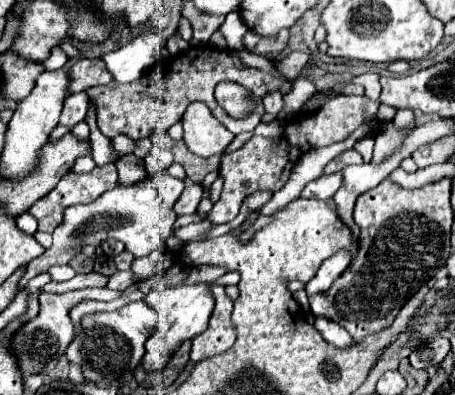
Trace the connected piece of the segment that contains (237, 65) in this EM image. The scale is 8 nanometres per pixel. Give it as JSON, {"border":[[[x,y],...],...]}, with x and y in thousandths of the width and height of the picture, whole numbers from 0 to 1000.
{"border":[[[429,114],[429,119],[415,119],[411,129],[393,134],[389,144],[371,149],[371,165],[358,185],[358,200],[345,205],[345,210],[310,210],[310,205],[297,205],[297,210],[235,210],[235,215],[213,215],[213,220],[200,220],[191,230],[191,241],[213,256],[213,316],[218,316],[218,332],[248,352],[257,342],[279,342],[288,352],[314,352],[314,347],[327,347],[332,332],[349,316],[349,332],[367,332],[376,316],[393,311],[411,266],[424,261],[424,256],[442,256],[451,261],[464,286],[508,332],[508,337],[534,337],[534,332],[556,332],[560,316],[574,306],[574,296],[565,301],[543,301],[543,306],[530,306],[530,301],[512,301],[495,286],[490,271],[477,266],[473,256],[473,220],[477,210],[486,205],[516,205],[525,210],[530,220],[538,220],[552,246],[569,261],[569,251],[591,235],[591,230],[609,230],[613,220],[613,205],[582,185],[582,180],[569,180],[569,175],[556,175],[556,170],[543,170],[538,159],[525,154],[525,144],[495,124],[495,129],[468,129],[468,119],[459,114]]]}

